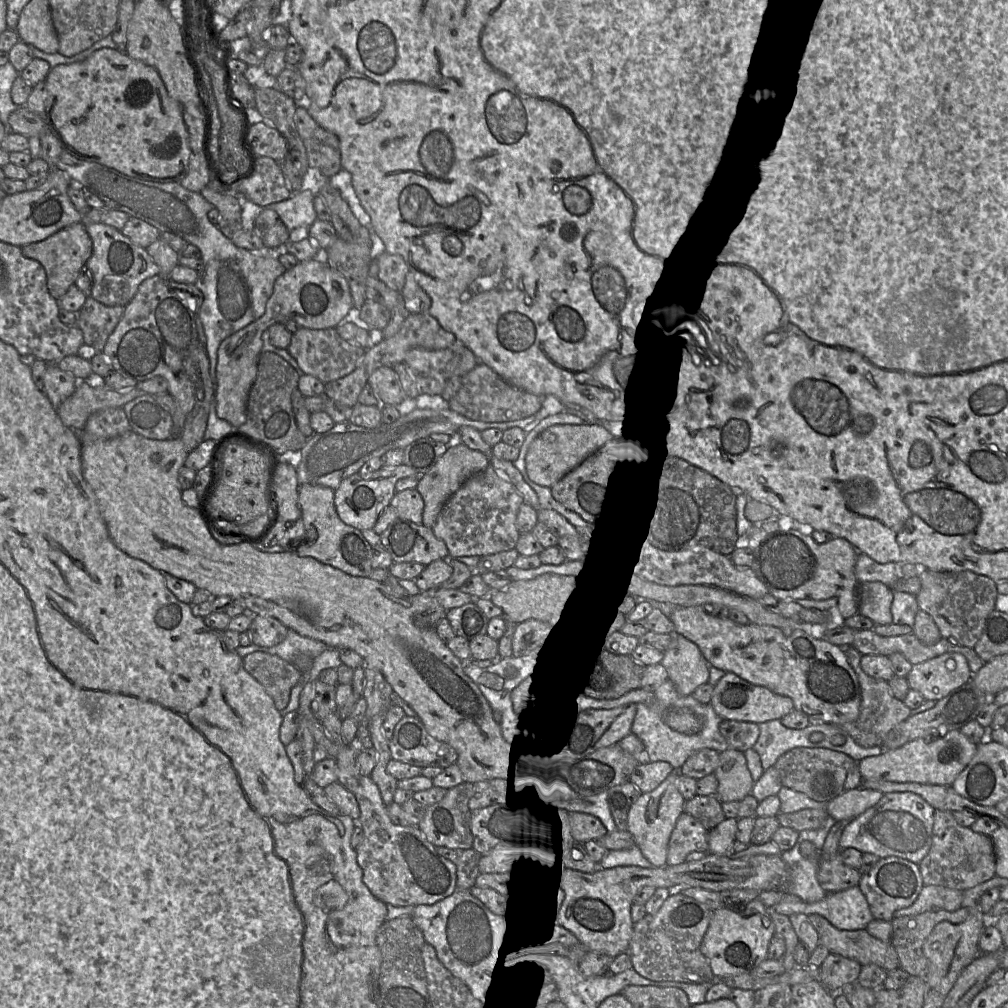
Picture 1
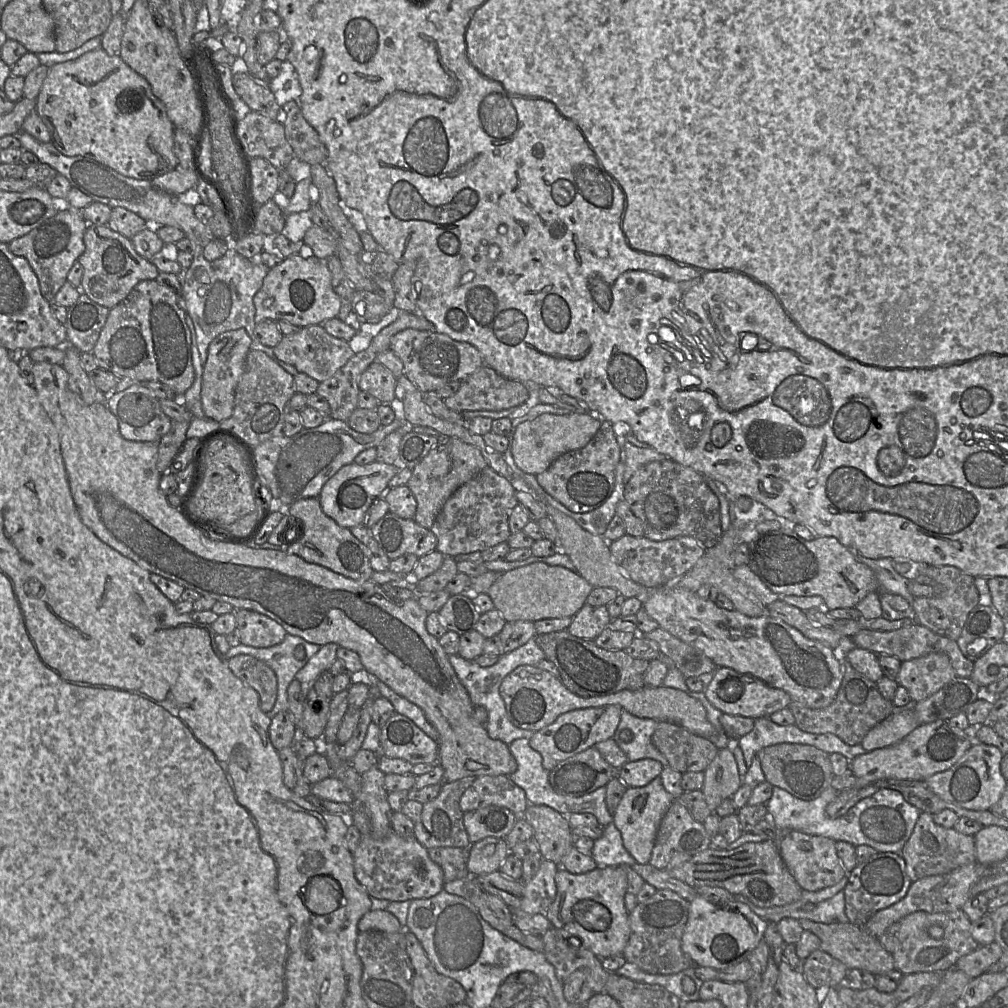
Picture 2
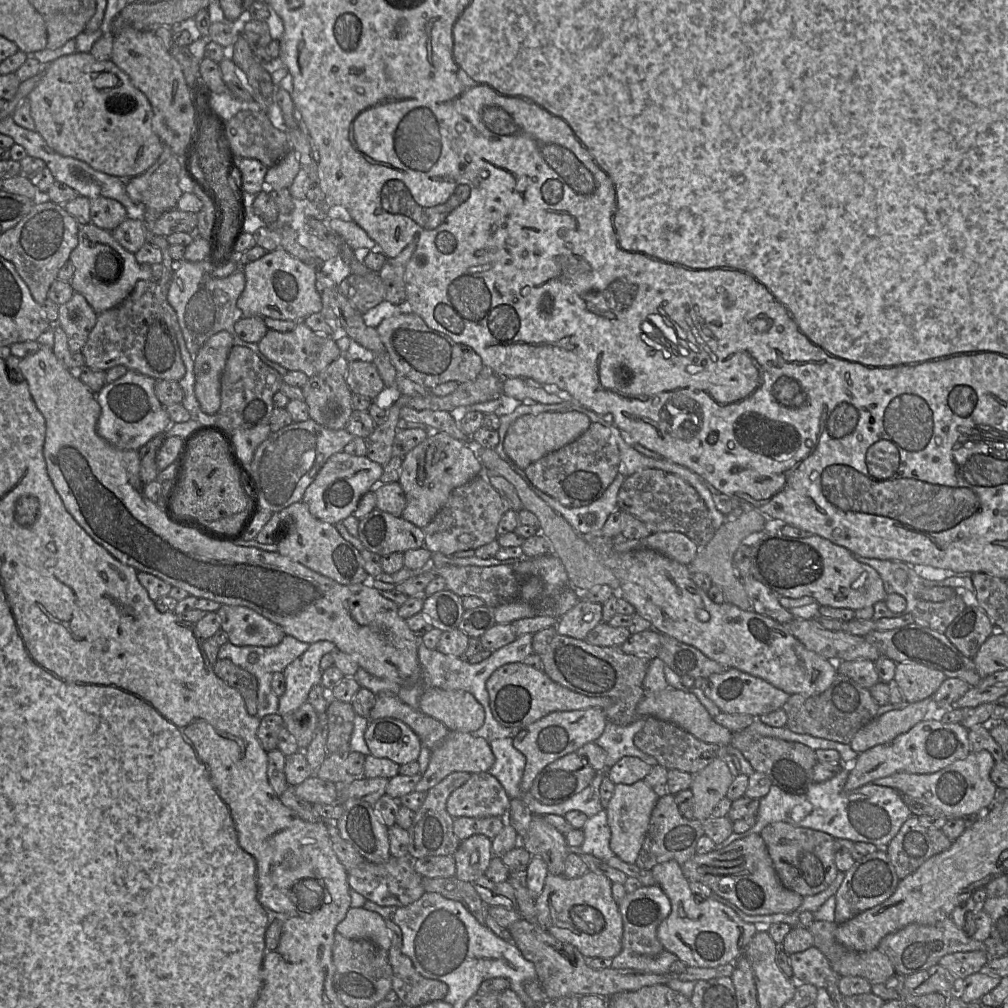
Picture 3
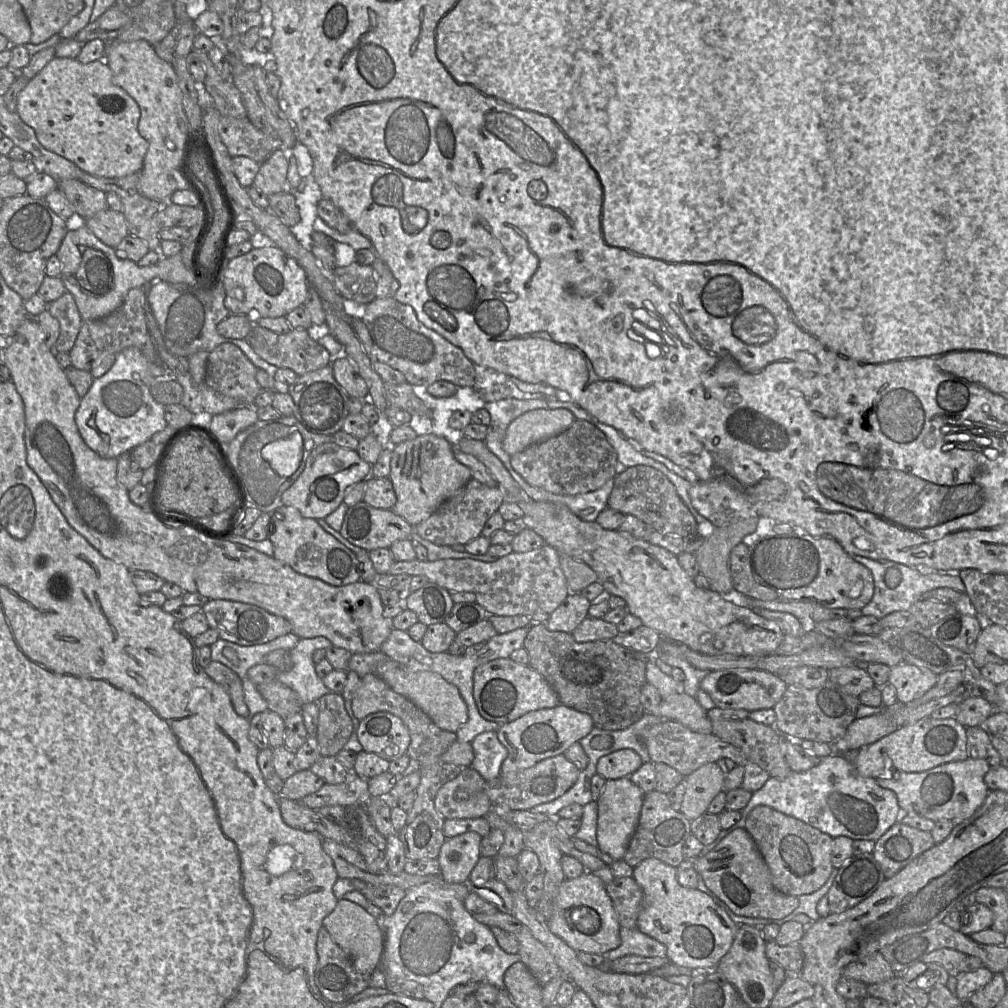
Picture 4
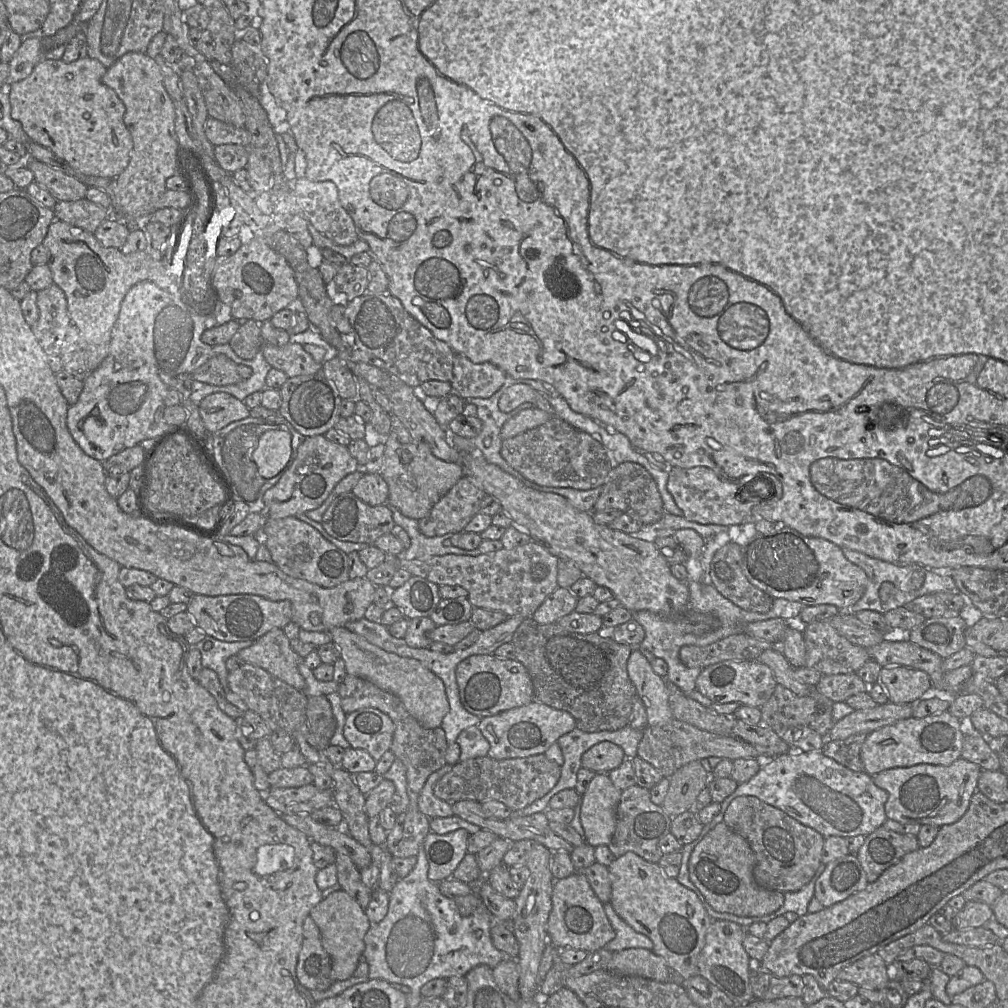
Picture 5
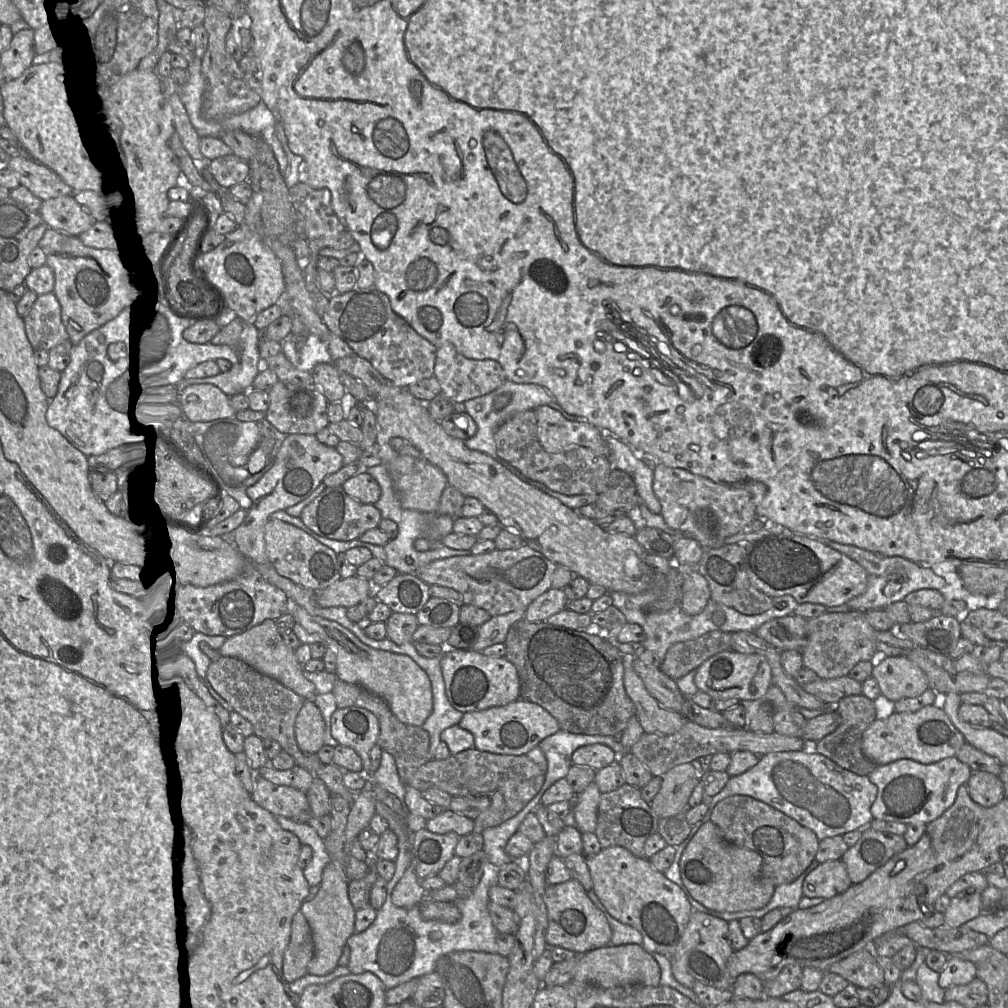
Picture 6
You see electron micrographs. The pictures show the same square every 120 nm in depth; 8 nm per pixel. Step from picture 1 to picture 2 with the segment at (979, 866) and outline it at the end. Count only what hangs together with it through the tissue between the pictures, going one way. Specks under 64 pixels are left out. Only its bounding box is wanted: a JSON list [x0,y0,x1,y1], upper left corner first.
[900,812,975,882]

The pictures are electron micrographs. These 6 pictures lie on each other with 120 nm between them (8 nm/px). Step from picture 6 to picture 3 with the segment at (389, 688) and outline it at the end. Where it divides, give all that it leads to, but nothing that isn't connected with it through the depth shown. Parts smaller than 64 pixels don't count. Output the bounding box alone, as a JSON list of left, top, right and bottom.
[418,687,485,733]

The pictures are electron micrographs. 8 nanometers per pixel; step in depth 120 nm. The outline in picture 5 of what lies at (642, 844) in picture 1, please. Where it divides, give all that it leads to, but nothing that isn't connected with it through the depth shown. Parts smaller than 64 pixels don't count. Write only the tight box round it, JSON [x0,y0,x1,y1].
[580,773,622,847]

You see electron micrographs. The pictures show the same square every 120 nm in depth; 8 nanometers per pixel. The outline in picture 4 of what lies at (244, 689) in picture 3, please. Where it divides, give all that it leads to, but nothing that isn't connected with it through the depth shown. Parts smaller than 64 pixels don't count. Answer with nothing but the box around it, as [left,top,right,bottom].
[205,661,250,718]

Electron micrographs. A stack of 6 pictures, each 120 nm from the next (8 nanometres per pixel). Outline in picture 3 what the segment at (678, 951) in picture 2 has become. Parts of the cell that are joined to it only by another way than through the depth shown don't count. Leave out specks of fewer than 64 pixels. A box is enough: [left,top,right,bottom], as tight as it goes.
[618,886,671,956]

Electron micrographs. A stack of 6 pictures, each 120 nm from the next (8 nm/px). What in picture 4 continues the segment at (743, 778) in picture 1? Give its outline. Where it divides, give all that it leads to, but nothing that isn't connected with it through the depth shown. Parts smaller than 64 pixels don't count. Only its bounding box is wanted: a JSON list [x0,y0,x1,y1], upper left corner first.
[680,762,725,821]

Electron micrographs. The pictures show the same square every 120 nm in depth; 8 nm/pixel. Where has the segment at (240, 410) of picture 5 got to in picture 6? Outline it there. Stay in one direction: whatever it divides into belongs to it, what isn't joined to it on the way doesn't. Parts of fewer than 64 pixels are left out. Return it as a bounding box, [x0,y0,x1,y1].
[183,384,235,422]

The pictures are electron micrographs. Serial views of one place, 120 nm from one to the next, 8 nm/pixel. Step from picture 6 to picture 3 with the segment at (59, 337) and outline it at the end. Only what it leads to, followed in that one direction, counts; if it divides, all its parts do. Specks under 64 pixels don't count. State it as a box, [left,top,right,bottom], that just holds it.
[57,293,98,353]

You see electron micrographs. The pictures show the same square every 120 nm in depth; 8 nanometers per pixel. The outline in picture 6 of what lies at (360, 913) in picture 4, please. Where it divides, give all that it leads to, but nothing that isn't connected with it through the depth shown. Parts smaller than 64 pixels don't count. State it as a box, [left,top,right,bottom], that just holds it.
[300,862,356,975]

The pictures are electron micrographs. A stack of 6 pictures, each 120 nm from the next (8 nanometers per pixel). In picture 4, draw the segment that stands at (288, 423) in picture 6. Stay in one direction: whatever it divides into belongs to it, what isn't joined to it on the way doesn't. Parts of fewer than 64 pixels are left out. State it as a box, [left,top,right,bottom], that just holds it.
[288,365,349,436]

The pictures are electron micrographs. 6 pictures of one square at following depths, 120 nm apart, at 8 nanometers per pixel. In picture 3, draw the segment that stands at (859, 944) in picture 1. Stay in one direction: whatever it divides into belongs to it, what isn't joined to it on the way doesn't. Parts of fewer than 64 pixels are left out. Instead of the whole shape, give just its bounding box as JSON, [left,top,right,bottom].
[808,920,896,984]

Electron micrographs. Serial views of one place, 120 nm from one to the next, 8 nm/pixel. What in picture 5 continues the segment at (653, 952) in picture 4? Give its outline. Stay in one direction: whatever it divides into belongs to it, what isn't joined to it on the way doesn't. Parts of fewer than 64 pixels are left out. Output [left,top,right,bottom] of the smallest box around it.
[603,903,653,952]

